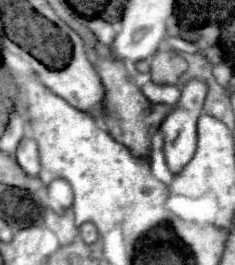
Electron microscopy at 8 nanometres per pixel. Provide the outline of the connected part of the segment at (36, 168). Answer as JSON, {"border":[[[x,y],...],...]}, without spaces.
{"border":[[[22,140],[16,152],[16,160],[20,164],[20,168],[28,174],[28,176],[40,176],[40,158],[38,158],[38,148],[34,140]]]}

